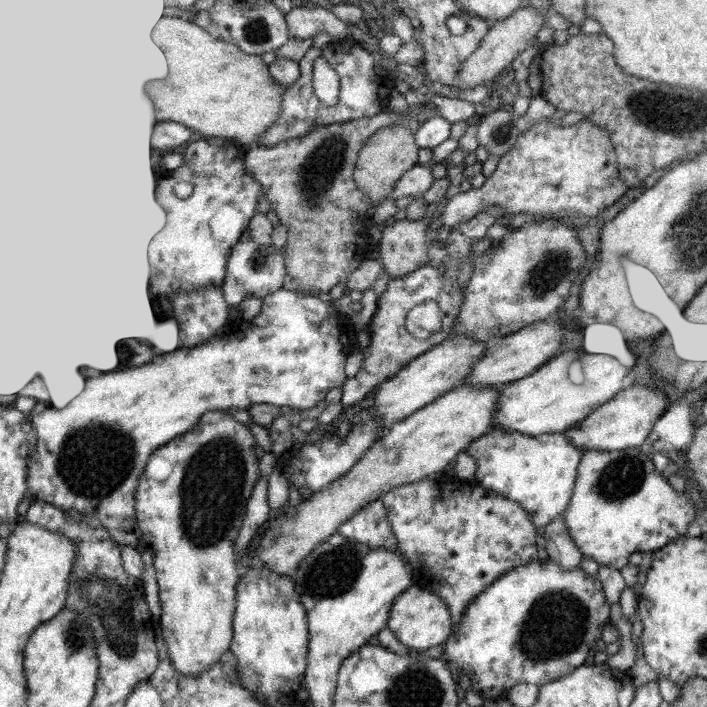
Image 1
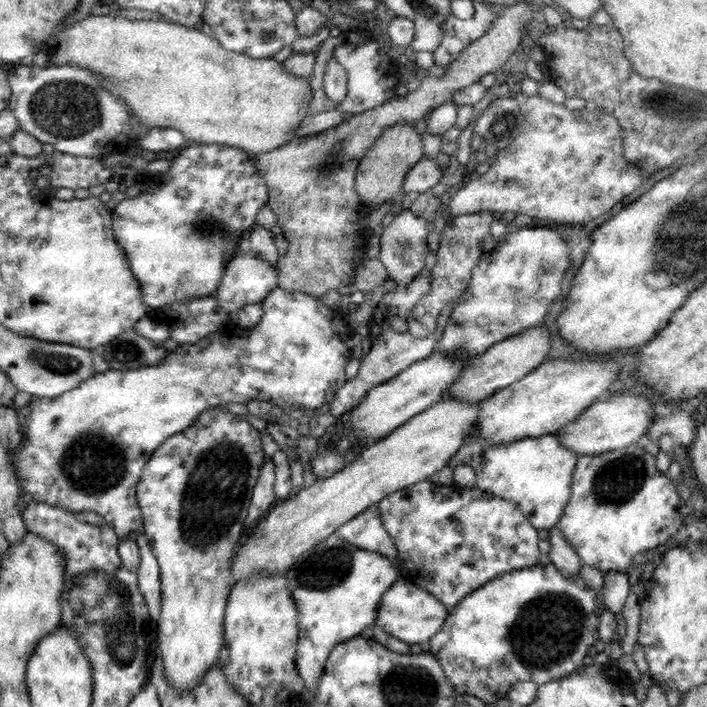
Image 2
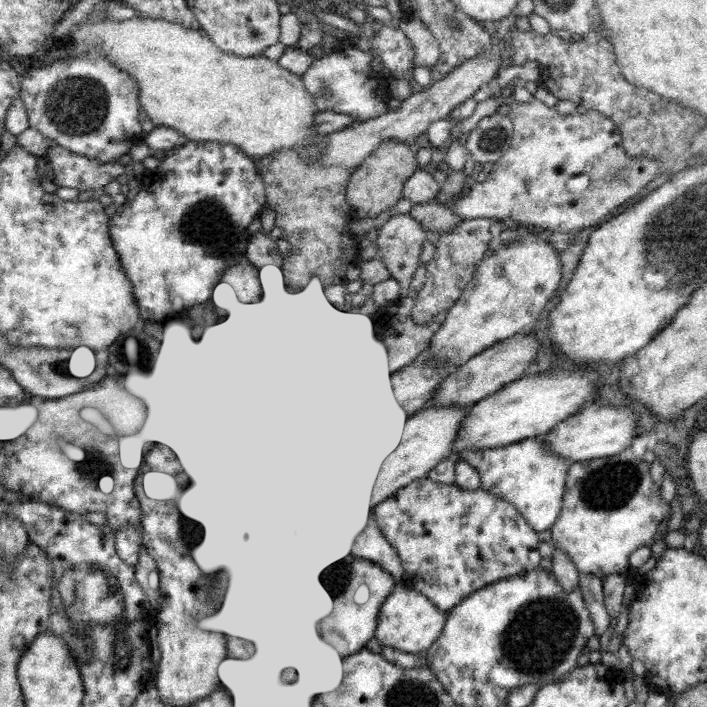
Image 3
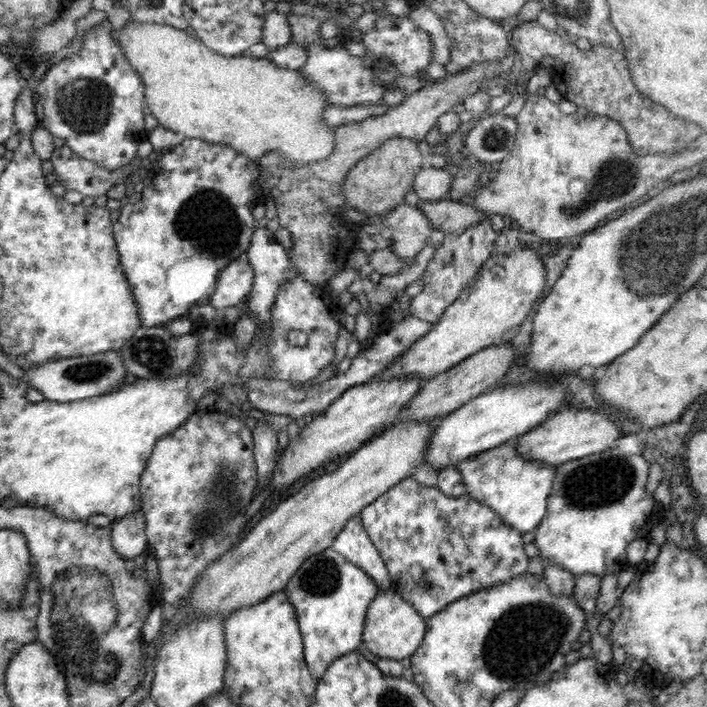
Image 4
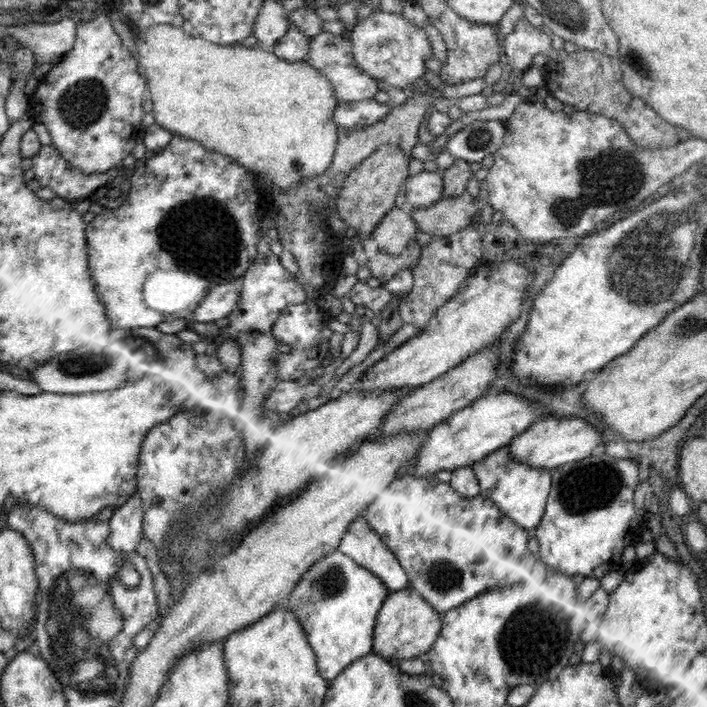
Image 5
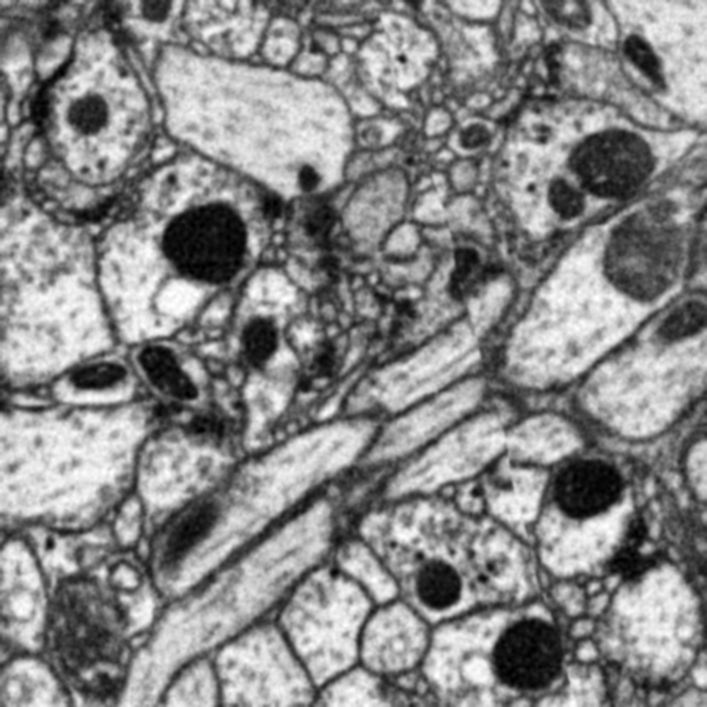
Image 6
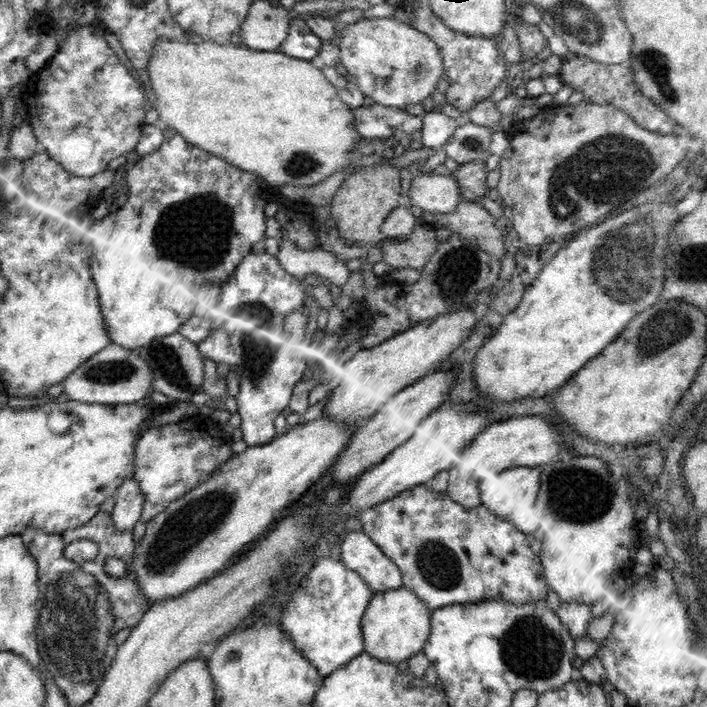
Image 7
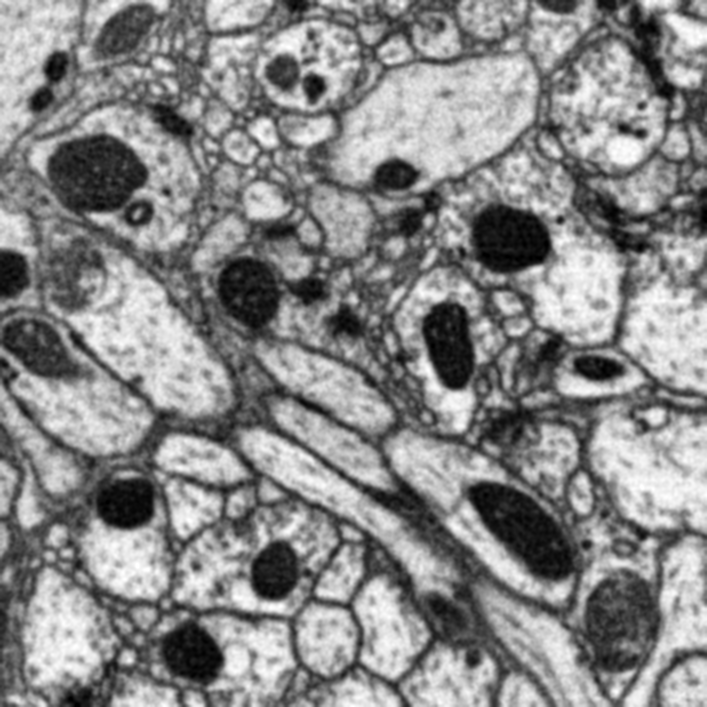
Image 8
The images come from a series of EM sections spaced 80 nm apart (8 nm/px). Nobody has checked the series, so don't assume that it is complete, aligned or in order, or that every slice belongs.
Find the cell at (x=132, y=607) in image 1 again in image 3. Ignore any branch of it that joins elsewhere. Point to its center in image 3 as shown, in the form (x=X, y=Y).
(x=99, y=610)

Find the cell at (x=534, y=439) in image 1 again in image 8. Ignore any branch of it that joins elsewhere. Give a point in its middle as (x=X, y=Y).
(x=191, y=507)

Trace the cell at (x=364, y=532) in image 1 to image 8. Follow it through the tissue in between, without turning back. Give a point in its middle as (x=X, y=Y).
(x=337, y=585)

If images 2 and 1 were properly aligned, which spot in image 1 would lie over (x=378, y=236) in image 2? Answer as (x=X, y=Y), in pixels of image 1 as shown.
(x=376, y=238)

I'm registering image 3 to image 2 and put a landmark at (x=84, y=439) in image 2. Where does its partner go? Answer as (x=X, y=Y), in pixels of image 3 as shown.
(x=85, y=441)

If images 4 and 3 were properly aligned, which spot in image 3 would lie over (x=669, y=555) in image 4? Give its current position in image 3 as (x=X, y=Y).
(x=670, y=564)

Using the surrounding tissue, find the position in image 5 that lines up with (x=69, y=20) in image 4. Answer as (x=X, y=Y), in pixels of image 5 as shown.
(x=68, y=19)

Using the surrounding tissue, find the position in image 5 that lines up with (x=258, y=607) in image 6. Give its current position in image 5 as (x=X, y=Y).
(x=265, y=600)

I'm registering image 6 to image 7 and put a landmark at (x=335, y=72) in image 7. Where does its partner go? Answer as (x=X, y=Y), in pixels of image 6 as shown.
(x=346, y=87)

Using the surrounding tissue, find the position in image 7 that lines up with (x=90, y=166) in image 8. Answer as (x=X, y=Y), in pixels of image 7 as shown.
(x=612, y=163)

